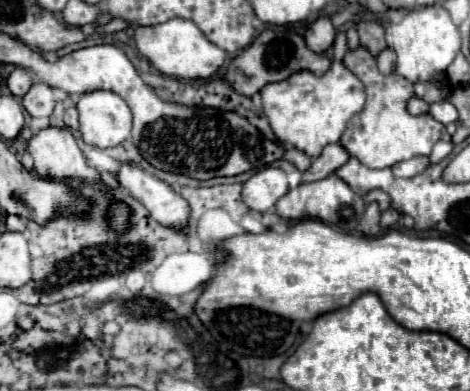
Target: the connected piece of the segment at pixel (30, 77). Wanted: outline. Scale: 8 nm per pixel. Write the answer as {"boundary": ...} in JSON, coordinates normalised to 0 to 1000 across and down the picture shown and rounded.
{"boundary":[[[34,174],[34,179],[17,194],[13,215],[17,215],[21,235],[26,235],[34,251],[47,251],[47,246],[68,225],[68,215],[72,215],[72,189],[68,189],[64,179],[55,179],[55,174]]]}

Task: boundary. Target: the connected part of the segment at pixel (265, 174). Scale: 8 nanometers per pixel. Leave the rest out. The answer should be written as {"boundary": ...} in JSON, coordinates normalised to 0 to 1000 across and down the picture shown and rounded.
{"boundary":[[[562,430],[545,440],[528,465],[519,465],[515,506],[549,542],[574,537],[600,501],[613,496],[613,455],[596,430]]]}

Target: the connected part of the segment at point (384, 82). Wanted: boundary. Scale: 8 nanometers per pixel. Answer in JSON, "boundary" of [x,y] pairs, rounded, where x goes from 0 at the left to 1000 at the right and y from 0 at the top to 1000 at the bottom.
{"boundary":[[[779,118],[740,128],[732,143],[732,169],[749,179],[779,220],[779,276],[774,292],[762,292],[740,312],[736,338],[723,353],[723,368],[762,404],[783,430],[830,430],[847,414],[872,409],[881,399],[915,399],[919,373],[932,358],[957,358],[945,317],[928,312],[915,292],[877,297],[864,281],[868,256],[881,246],[881,215],[847,189],[813,189],[800,174],[800,148]]]}

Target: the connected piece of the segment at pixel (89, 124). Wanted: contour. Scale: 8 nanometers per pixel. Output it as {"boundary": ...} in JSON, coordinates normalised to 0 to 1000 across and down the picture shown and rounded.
{"boundary":[[[204,230],[174,240],[166,256],[170,343],[183,368],[238,379],[277,353],[281,286],[243,235]]]}

